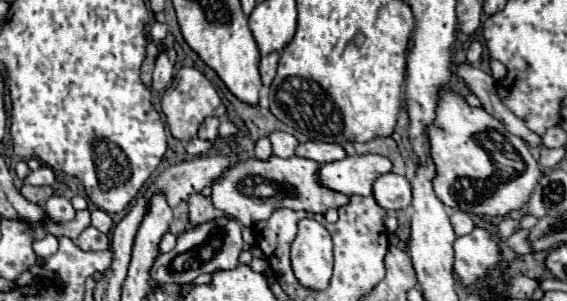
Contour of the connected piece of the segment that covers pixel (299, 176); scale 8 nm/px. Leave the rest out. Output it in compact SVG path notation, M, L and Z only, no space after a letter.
M270 155L268 161L262 159L246 159L234 163L218 183L212 183L212 205L226 215L234 217L242 225L252 227L254 223L268 219L274 209L288 207L294 211L308 211L308 213L324 213L326 209L338 209L348 203L348 197L336 193L332 189L324 189L318 183L316 171L318 163L310 159L302 159L298 155L282 159L278 155Z

